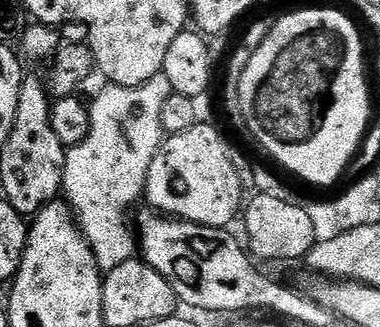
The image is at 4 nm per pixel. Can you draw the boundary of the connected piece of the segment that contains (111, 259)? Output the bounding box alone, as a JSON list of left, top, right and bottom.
[62,73,172,271]

